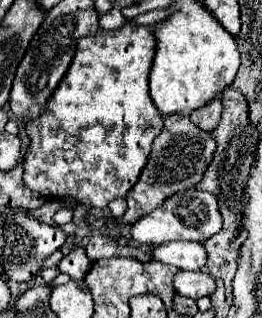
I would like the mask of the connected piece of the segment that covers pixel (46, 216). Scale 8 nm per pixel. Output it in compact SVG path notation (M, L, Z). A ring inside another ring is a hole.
M47 201L43 207L39 207L39 209L31 211L31 213L33 213L33 217L35 217L37 221L43 221L43 223L53 225L53 215L55 215L55 211L61 209L61 207L71 207L71 205L59 203L59 201Z

